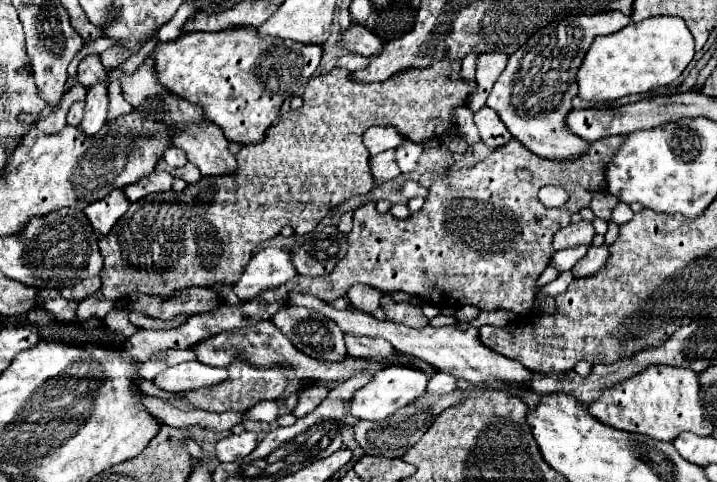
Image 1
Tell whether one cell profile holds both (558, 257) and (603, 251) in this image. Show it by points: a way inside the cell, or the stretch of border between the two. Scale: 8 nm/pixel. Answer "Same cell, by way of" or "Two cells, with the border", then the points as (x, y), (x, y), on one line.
Two cells, with the border (572, 271), (573, 266), (575, 266), (575, 264), (579, 260), (581, 260), (581, 258), (583, 258), (585, 254), (587, 254), (590, 245)

